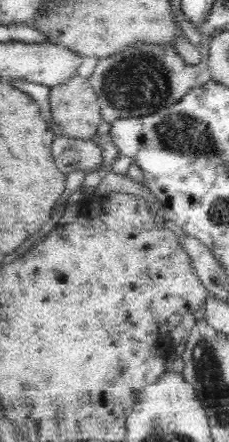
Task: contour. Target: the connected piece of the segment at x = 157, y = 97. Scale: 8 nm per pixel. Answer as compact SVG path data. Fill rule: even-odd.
M133 45L122 53L101 58L90 77L98 95L102 121L119 118L143 118L160 112L182 100L191 90L205 87L212 80L207 57L197 67L185 64L174 47Z

